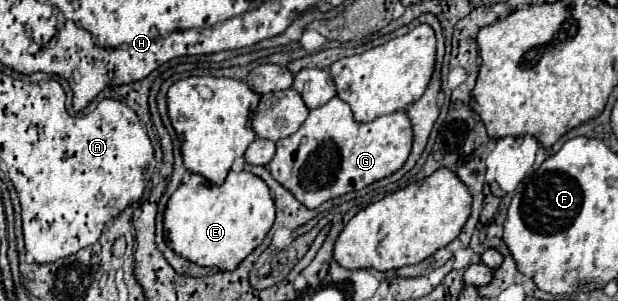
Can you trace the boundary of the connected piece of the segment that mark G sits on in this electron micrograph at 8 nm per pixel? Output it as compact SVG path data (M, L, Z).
M333 96L327 104L313 108L295 134L277 140L277 152L267 168L301 204L317 208L335 196L361 190L397 172L409 156L411 142L413 128L403 110L361 124L353 120L349 104Z

